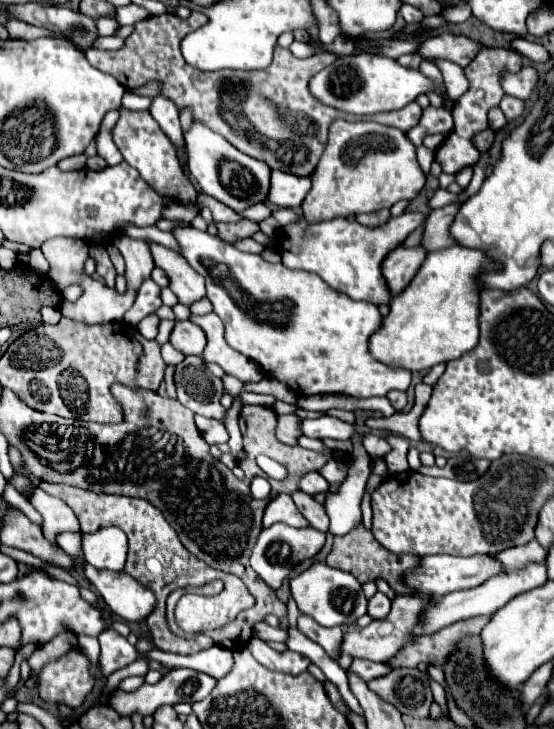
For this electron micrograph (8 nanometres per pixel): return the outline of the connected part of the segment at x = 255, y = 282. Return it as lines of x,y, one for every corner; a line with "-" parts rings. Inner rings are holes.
177,226
171,230
175,236
181,254
187,258
187,262
205,278
207,296
213,304
213,312
223,320
225,324
225,340
231,348
239,350
253,362
257,362
263,372
271,378
277,378
279,382
287,384
291,390
295,390
299,396
309,394
347,394
353,398
371,398
371,396
385,396
391,390
407,390
411,380
407,370
393,370
389,366
383,366
377,362
369,350
367,340
369,336
381,326
381,314
375,304
365,300
353,300
347,298
347,294
339,290
331,290
317,274
307,274
305,270
291,270
287,266
281,266
281,262
273,264
263,260
259,254
241,252
235,246
219,240
217,236
211,236
209,232
197,230
193,226
-
219,264
225,264
229,270
229,278
239,286
239,290
247,296
233,296
223,284
221,278
215,276
215,268

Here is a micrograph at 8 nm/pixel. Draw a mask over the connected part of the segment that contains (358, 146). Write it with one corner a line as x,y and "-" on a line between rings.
333,122
327,148
311,174
311,190
301,204
303,220
321,222
363,212
391,208
401,200
413,200
425,186
425,176
415,158
415,146
401,130
377,122

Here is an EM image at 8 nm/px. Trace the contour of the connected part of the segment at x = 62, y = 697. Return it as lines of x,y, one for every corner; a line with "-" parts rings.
77,650
47,664
39,680
41,698
55,704
63,702
71,708
79,708
95,684
89,676
89,660

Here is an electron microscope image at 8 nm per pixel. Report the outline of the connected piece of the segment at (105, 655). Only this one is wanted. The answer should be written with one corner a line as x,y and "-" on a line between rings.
107,628
105,632
99,634
99,644
101,644
99,666
101,666
103,678
107,678
111,672
115,672
139,658
137,648
131,646
127,642
127,638
117,634
113,628

